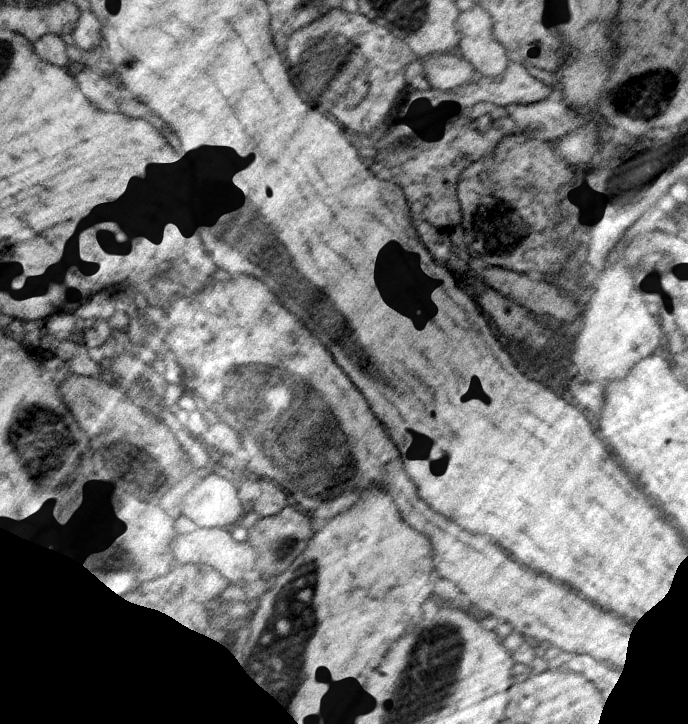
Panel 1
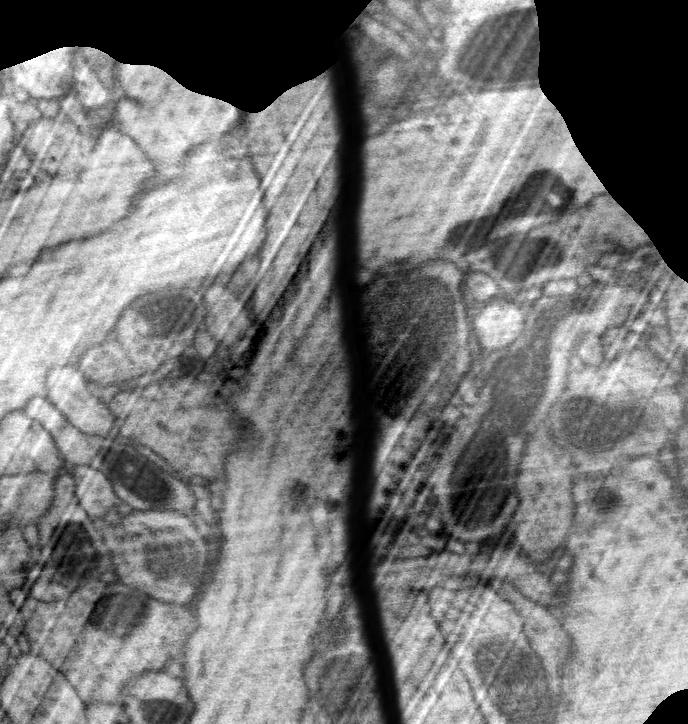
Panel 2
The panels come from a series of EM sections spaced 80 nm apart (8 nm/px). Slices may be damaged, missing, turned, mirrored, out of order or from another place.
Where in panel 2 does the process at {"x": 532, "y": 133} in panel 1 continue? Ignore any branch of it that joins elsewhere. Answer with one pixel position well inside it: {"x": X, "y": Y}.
{"x": 67, "y": 389}

